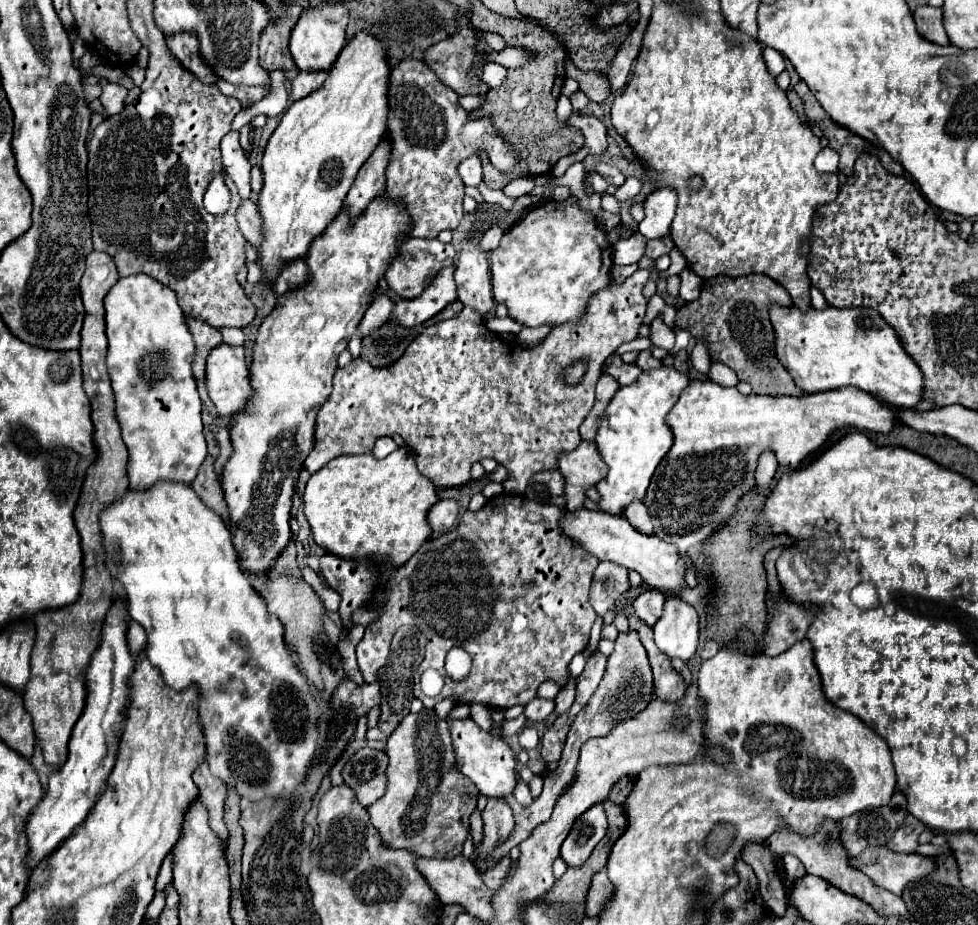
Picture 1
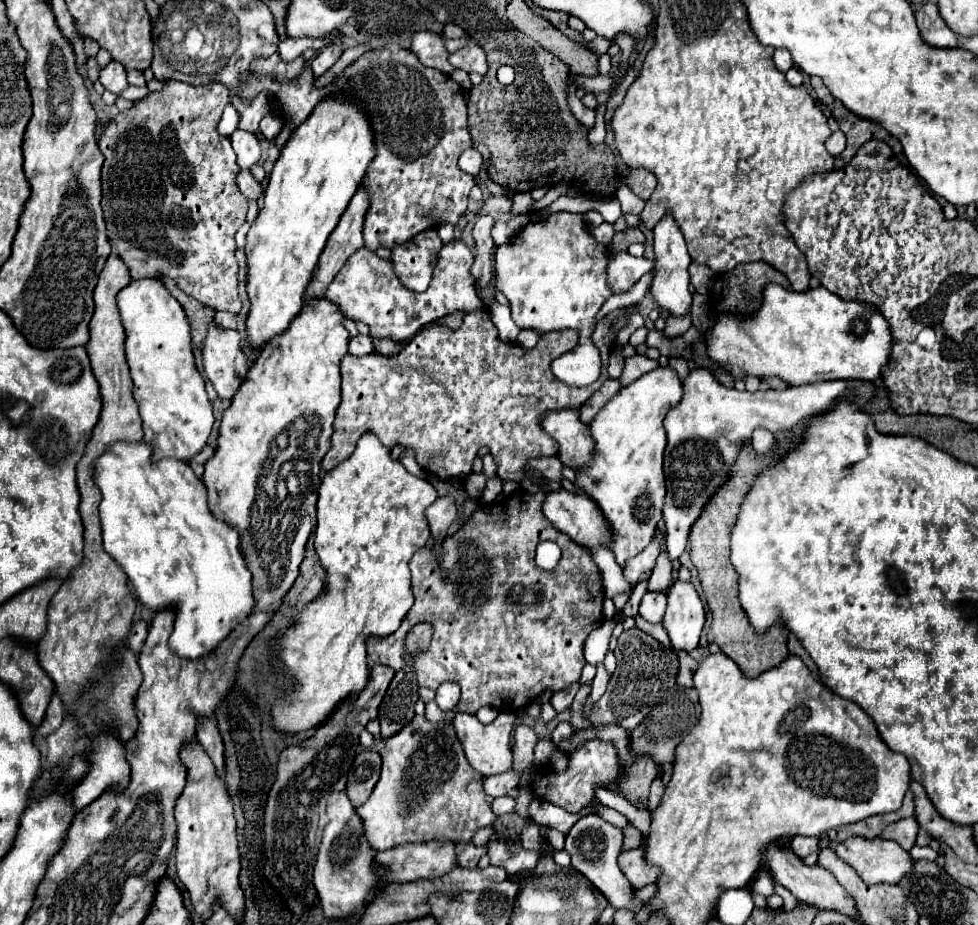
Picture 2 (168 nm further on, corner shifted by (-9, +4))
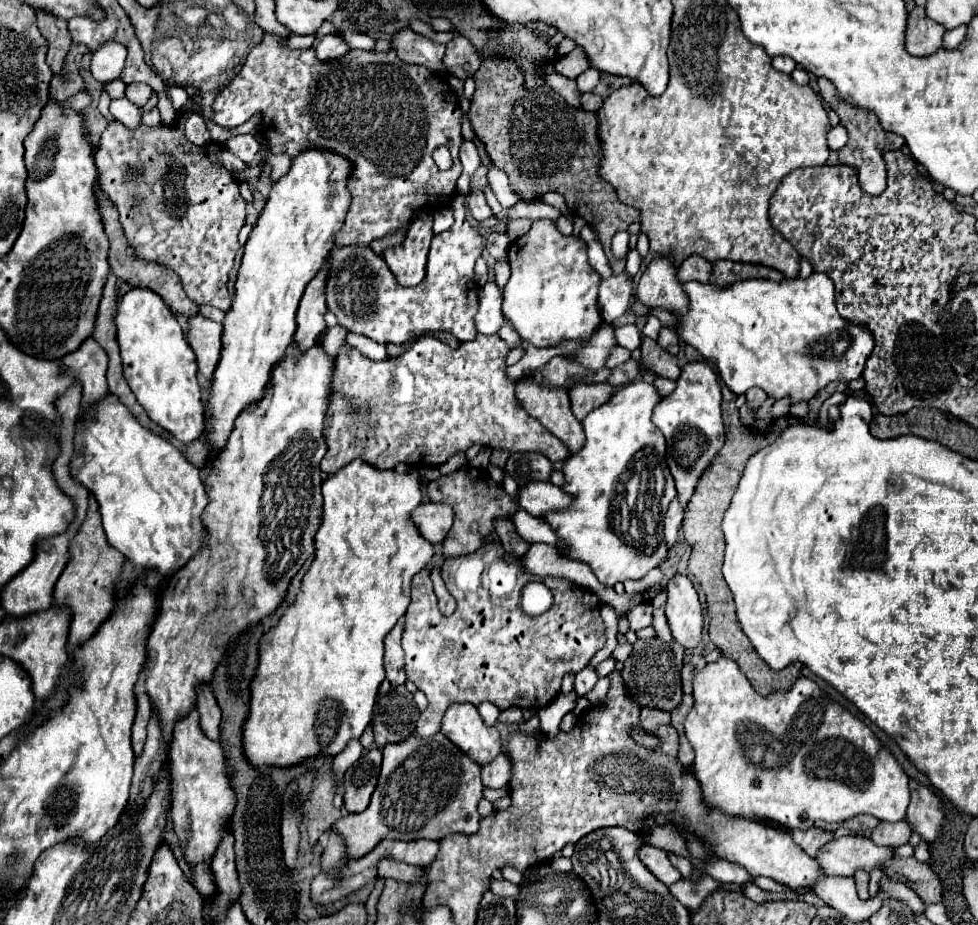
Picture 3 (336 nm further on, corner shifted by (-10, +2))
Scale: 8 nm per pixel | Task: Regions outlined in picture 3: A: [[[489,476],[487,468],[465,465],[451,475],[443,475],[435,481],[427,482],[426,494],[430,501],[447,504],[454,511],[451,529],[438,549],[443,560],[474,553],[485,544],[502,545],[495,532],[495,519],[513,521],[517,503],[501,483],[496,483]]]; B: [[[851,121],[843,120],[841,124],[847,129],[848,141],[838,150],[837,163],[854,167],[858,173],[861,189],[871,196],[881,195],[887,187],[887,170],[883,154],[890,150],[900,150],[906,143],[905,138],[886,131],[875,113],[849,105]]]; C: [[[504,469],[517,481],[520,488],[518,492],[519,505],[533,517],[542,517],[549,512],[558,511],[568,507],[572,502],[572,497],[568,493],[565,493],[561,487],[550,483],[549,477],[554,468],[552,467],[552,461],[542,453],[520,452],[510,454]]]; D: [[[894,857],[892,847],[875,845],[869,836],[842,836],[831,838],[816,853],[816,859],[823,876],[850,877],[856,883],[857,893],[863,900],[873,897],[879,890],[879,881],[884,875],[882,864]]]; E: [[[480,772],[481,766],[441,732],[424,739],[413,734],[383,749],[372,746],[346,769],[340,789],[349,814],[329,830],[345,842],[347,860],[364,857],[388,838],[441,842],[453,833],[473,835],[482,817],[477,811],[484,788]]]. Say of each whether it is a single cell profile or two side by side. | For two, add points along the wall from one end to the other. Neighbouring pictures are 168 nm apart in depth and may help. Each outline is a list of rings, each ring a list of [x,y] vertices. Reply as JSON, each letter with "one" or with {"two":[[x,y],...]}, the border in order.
{"A":"one","B":"one","C":{"two":[[549,481],[531,481],[520,488]]},"D":{"two":[[852,878],[859,869],[863,869],[869,874],[867,885],[869,896]]},"E":{"two":[[382,749],[381,766],[368,805],[360,812],[351,812],[349,814]]}}

